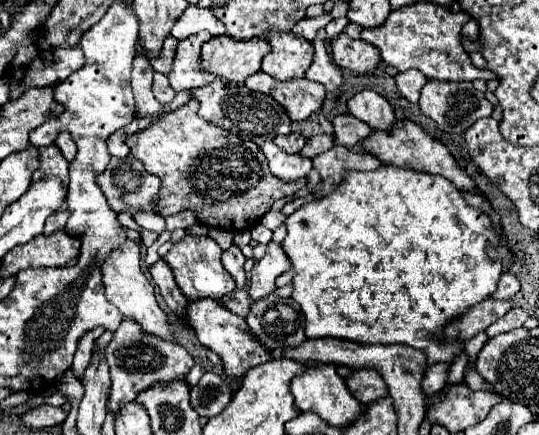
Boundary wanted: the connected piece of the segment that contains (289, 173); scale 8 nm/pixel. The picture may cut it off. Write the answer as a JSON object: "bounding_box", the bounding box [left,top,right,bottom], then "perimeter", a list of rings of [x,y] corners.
{"bounding_box":[261,141,309,183],"perimeter":[[[265,141],[265,143],[261,145],[261,149],[263,149],[263,153],[265,153],[267,161],[269,161],[269,169],[271,169],[271,173],[273,173],[275,177],[279,177],[279,179],[283,179],[283,181],[287,181],[287,183],[293,183],[293,181],[297,181],[297,179],[307,177],[307,175],[303,173],[303,169],[307,169],[309,163],[307,163],[305,159],[301,159],[299,155],[289,155],[289,153],[285,153],[285,151],[279,149],[277,145],[273,145],[273,141]]]}

